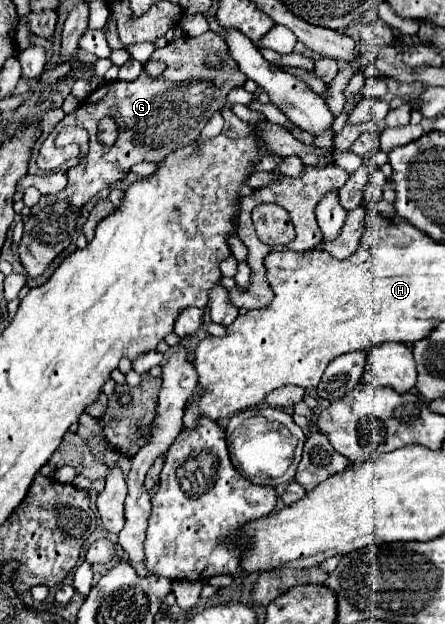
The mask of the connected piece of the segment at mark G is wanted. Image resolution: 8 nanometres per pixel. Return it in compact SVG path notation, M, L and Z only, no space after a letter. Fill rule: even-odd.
M205 32L197 38L181 38L165 48L153 52L153 58L167 62L167 70L161 78L151 80L145 72L135 82L107 82L99 88L99 94L91 94L83 106L75 110L75 114L65 116L49 138L43 144L55 144L55 136L63 126L83 126L89 132L89 154L85 164L77 164L69 168L67 188L57 195L43 195L39 202L31 208L31 214L39 214L47 204L57 200L69 200L73 208L85 206L99 190L107 188L109 184L123 180L129 168L137 162L163 162L169 154L191 146L197 142L199 132L211 120L213 112L223 110L225 98L229 90L239 88L245 84L245 74L237 70L233 58L229 58L227 50L223 48L223 38L215 32ZM219 54L221 66L209 68L207 56ZM103 116L113 116L119 124L119 138L115 146L105 148L97 142L97 122Z

